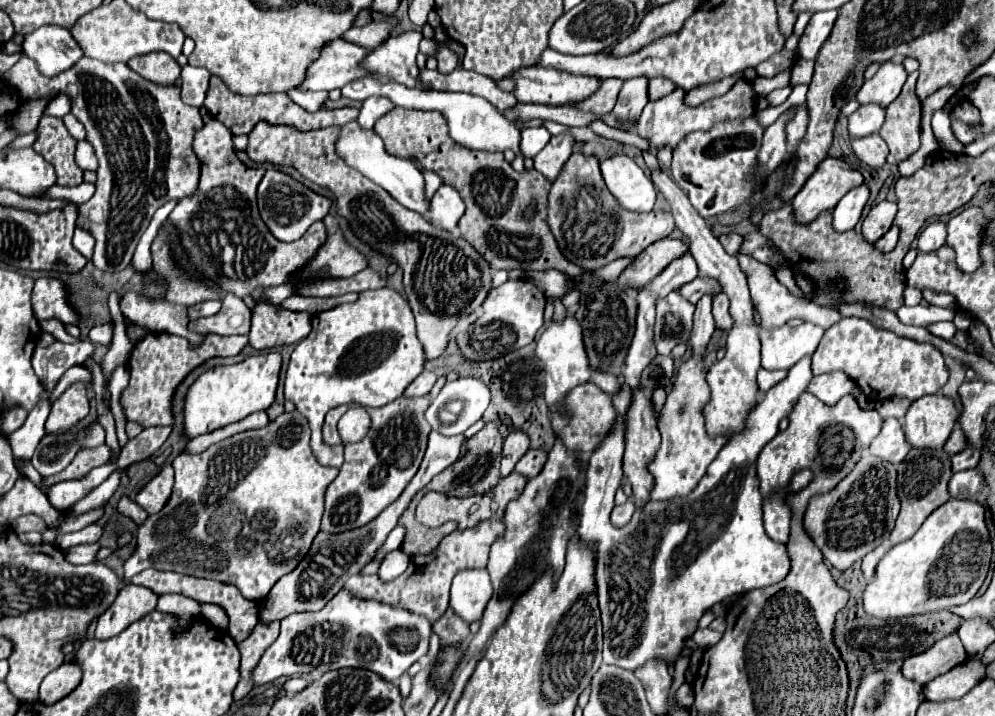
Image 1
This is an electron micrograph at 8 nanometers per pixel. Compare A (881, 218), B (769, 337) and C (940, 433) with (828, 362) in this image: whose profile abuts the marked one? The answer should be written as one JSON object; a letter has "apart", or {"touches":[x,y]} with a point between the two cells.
{"A":"apart","B":{"touches":[818,343]},"C":{"touches":[926,395]}}

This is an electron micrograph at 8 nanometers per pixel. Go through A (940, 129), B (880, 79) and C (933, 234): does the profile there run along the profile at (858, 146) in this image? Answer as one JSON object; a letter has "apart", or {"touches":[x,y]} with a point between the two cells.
{"A":"apart","B":"apart","C":"apart"}

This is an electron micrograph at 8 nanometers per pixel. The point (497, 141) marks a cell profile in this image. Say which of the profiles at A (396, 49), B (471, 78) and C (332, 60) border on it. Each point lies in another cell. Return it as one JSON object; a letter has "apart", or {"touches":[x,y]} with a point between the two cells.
{"A":{"touches":[404,84]},"B":{"touches":[472,94]},"C":{"touches":[356,79]}}

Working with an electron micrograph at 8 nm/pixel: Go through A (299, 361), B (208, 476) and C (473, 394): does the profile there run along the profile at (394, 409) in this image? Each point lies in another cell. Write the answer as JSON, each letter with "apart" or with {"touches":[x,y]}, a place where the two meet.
{"A":{"touches":[330,443]},"B":{"touches":[324,499]},"C":{"touches":[425,416]}}

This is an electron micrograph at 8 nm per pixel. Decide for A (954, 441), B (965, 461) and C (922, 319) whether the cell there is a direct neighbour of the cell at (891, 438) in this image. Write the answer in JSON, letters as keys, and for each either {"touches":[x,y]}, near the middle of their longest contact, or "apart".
{"A":"apart","B":"apart","C":"apart"}

